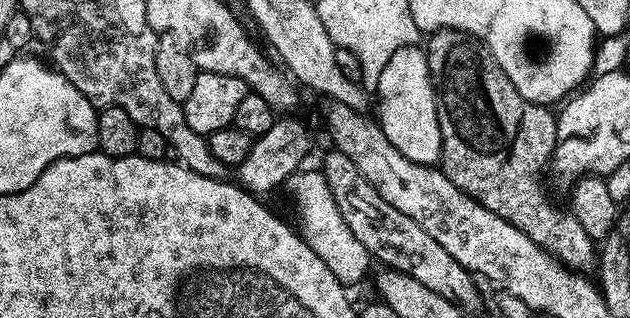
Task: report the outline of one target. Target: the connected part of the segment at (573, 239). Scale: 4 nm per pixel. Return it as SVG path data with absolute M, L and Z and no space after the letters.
M444 28L434 31L428 38L431 39L425 45L425 53L439 108L443 175L453 180L453 184L461 188L461 192L477 200L486 210L501 216L509 224L513 224L513 228L525 232L525 236L529 236L533 244L540 246L546 254L550 254L570 270L583 272L586 271L586 266L594 267L597 262L597 242L581 228L570 209L558 210L543 195L542 170L548 169L551 155L555 153L556 115L550 114L546 105L525 101L521 92L513 88L513 80L505 76L494 56L472 34Z

